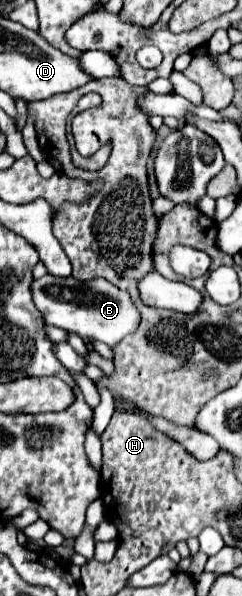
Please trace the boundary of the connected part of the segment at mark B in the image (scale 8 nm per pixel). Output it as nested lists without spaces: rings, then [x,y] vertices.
[[[45,275],[41,279],[31,281],[31,295],[35,307],[39,309],[47,325],[55,325],[65,331],[77,333],[83,341],[97,339],[107,345],[115,345],[125,335],[133,333],[139,325],[139,311],[133,307],[129,293],[113,287],[105,279],[77,281],[73,277],[61,279],[61,277]]]

